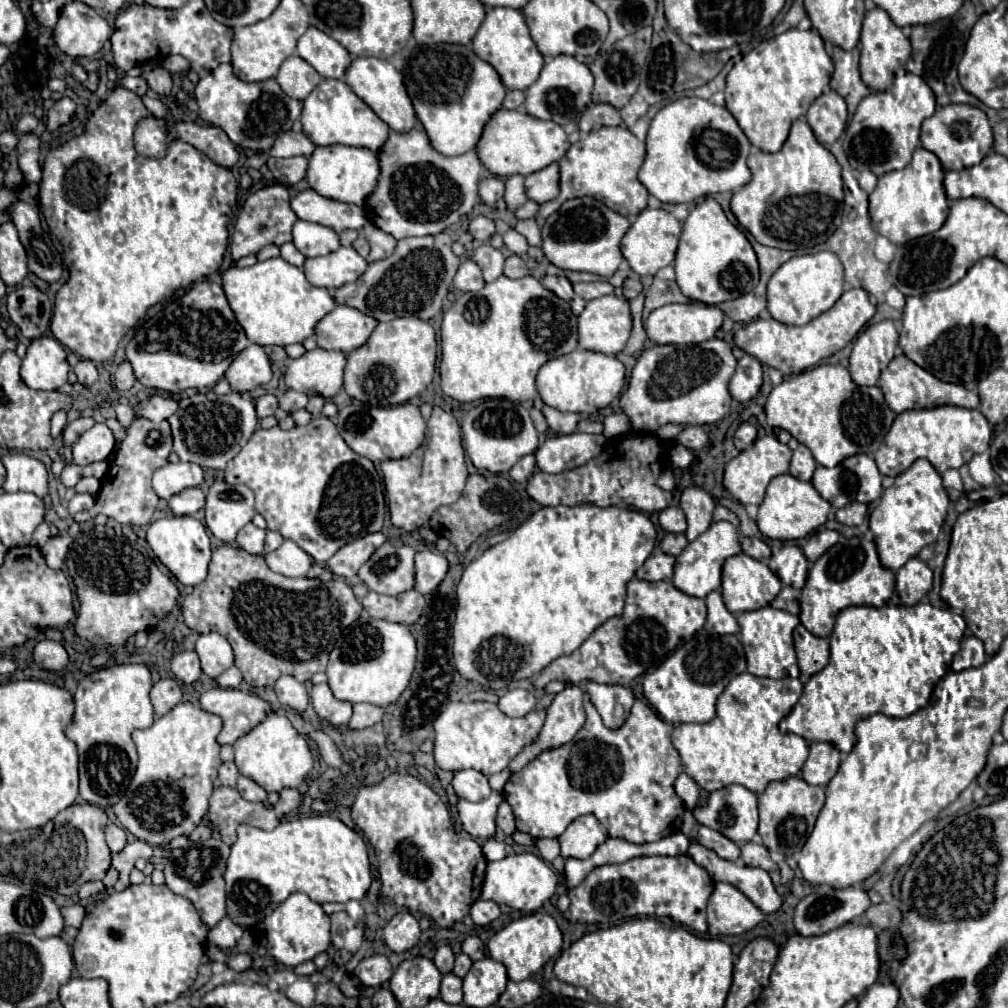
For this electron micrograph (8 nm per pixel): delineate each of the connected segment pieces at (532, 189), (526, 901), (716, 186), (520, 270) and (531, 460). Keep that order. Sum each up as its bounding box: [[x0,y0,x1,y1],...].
[[525,164,559,204],[481,852,561,914],[639,98,751,202],[505,254,529,278],[511,454,535,482]]

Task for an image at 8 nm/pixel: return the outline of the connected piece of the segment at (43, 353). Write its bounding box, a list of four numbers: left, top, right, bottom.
[21,336,69,390]

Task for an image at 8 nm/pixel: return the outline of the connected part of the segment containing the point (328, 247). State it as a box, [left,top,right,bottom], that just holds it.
[293,220,341,258]

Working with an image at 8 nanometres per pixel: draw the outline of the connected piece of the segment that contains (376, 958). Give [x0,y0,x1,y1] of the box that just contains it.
[353,954,393,988]

